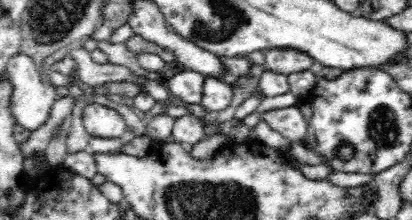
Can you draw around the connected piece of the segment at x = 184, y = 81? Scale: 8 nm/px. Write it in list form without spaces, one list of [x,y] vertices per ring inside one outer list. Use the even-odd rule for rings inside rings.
[[[178,68],[175,76],[164,80],[170,95],[176,96],[189,105],[198,105],[202,101],[203,75],[189,70]]]

